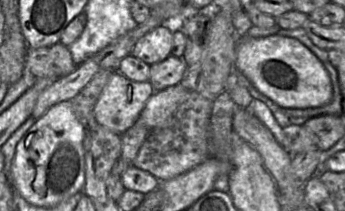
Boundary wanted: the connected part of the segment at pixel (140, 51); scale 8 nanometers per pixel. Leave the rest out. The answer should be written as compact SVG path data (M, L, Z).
M159 26L141 37L131 54L151 66L170 56L172 45L173 32L166 26Z

